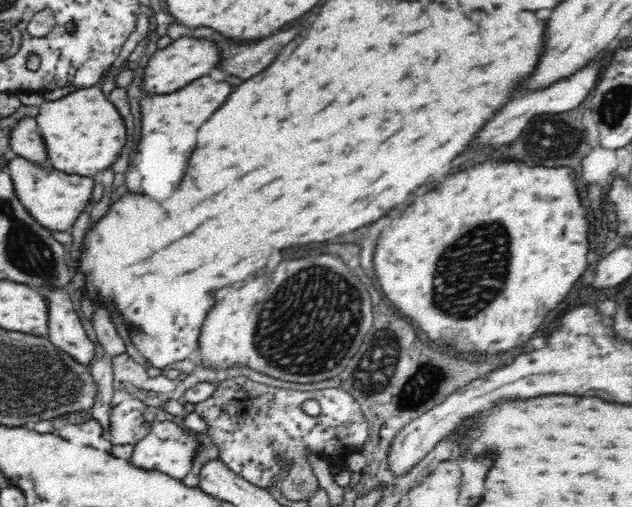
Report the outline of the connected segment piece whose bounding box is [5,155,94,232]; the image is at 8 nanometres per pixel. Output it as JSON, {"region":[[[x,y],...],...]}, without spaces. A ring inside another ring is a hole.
{"region":[[[17,155],[10,158],[5,169],[9,172],[15,197],[20,204],[38,224],[50,231],[64,232],[70,228],[86,204],[86,200],[90,198],[92,187],[94,190],[92,177],[66,174],[48,164],[43,167],[24,156]]]}

